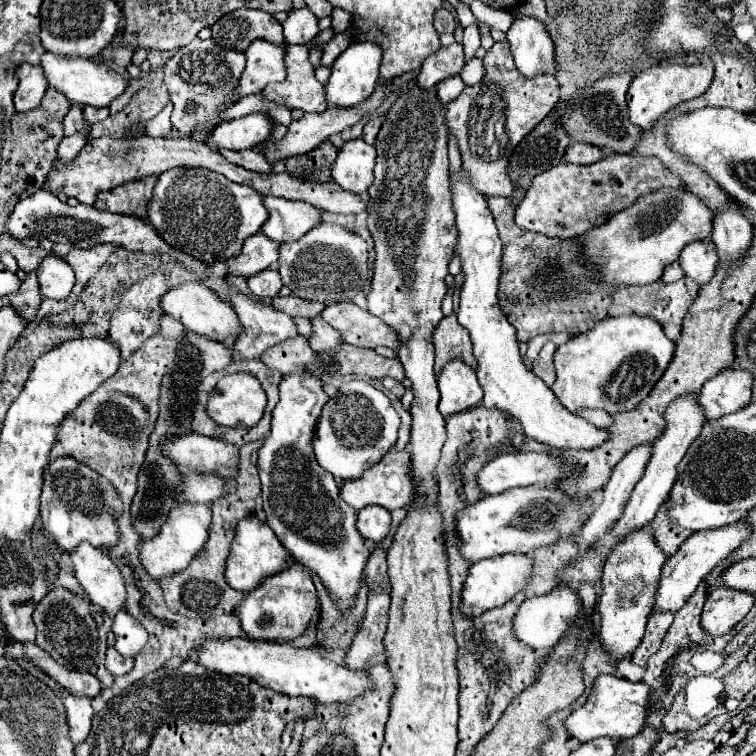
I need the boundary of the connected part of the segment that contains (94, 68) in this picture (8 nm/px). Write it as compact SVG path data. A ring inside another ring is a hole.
M46 52L42 56L42 68L44 68L48 84L54 88L60 88L60 92L64 92L78 106L90 104L96 108L108 108L112 100L118 98L128 88L128 82L120 74L116 74L112 68L104 64L96 64L92 60L76 58L76 56L68 58L68 56L56 56Z

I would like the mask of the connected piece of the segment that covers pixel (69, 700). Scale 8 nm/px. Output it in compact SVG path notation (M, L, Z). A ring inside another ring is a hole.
M64 696L64 706L68 712L68 726L70 726L70 736L74 744L80 744L88 732L90 732L90 720L94 716L94 710L90 706L88 696Z

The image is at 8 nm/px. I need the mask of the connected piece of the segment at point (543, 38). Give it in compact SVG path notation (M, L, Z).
M516 16L510 30L506 32L506 38L510 44L514 64L524 76L538 76L544 72L554 74L554 44L542 22L532 16Z

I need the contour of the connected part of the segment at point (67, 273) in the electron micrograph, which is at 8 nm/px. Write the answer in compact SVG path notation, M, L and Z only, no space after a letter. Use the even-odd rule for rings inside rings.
M48 256L42 260L38 272L40 290L46 298L52 300L66 300L74 286L74 272L72 266L58 256Z

